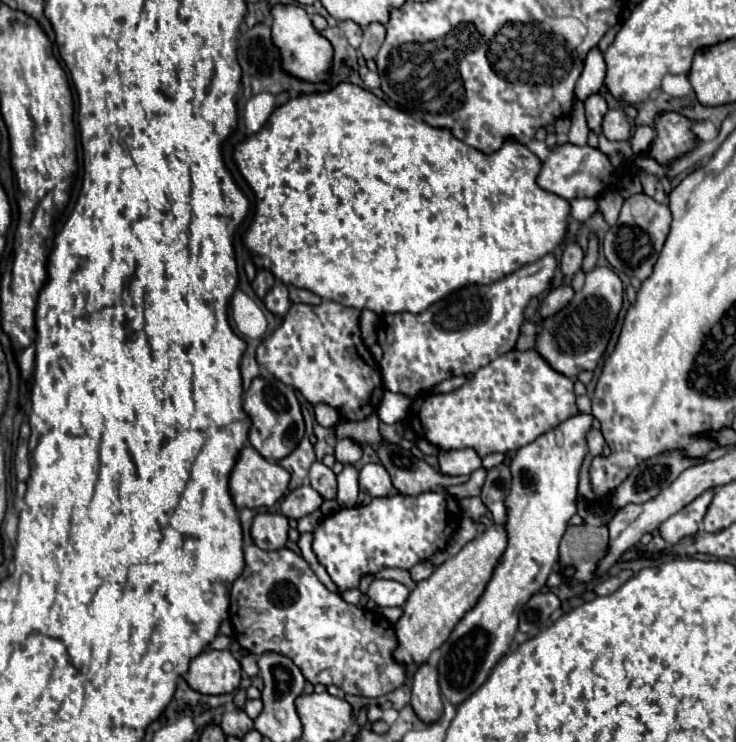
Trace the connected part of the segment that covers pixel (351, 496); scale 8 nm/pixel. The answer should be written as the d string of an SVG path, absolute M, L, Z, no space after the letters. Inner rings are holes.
M348 464L338 474L338 496L336 496L336 502L342 508L352 508L352 506L356 506L356 498L358 498L358 470Z

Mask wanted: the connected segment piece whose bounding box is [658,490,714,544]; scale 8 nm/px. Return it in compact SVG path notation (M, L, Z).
M708 490L704 494L700 494L694 502L690 502L686 508L682 508L680 512L672 514L668 520L664 520L660 524L660 534L668 544L676 544L678 540L682 540L684 536L692 536L700 530L702 518L708 510L708 504L712 502L714 492Z

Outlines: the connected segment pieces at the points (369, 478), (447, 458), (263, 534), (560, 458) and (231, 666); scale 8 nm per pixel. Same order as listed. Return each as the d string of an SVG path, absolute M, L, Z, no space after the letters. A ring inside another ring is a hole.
M366 464L360 470L360 490L370 496L388 496L392 480L386 468L382 464Z
M472 448L440 450L438 462L440 462L440 472L448 476L468 476L482 466L482 458Z
M258 514L252 524L252 538L262 550L280 550L288 540L288 518L282 514Z
M578 412L576 416L570 416L568 420L560 422L556 428L550 428L548 432L540 434L532 444L526 444L516 452L516 456L510 462L512 470L512 492L506 498L508 508L508 548L500 560L500 564L494 570L492 580L486 586L486 592L478 600L478 604L456 624L450 638L440 648L440 664L438 664L438 682L442 696L458 706L462 704L484 680L488 678L488 672L496 666L496 660L500 660L514 640L514 634L518 630L518 612L520 608L530 600L532 594L536 594L544 584L548 574L552 572L556 560L558 560L558 546L564 536L564 530L568 528L568 520L576 514L576 498L578 498L578 476L584 456L588 454L586 446L586 434L592 428L592 414Z
M204 650L190 660L184 678L200 694L228 694L238 690L240 674L240 662L230 650Z

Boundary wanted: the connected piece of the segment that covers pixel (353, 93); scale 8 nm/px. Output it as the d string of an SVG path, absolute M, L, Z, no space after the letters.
M342 82L336 88L320 94L298 96L284 106L276 108L262 130L234 150L234 160L248 180L256 194L256 214L250 230L246 232L246 246L256 262L258 268L268 268L274 272L278 280L284 284L292 284L296 288L310 290L324 300L332 300L350 308L358 310L372 310L374 314L390 314L390 312L424 312L436 300L470 286L470 284L492 284L514 270L540 260L542 256L550 254L558 244L564 242L570 218L570 202L542 190L536 184L536 176L540 174L542 162L540 158L530 152L524 144L516 144L516 140L508 140L500 152L484 154L466 146L446 128L432 128L430 124L416 122L406 112L390 108L384 100L376 98L372 92Z

